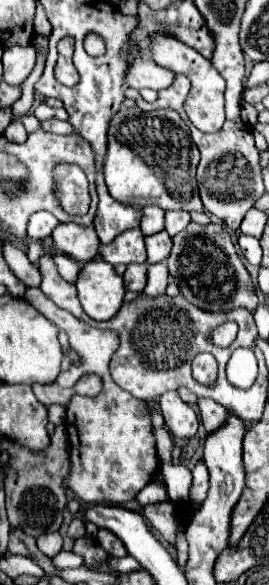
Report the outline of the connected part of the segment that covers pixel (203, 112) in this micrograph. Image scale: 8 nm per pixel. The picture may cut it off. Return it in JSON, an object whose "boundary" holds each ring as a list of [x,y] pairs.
{"boundary":[[[153,35],[149,49],[153,53],[153,59],[175,71],[175,73],[183,73],[189,77],[191,81],[191,93],[185,101],[185,113],[189,115],[191,123],[203,131],[203,133],[215,133],[223,127],[223,91],[225,91],[225,79],[219,75],[219,71],[213,67],[213,63],[209,59],[205,59],[203,55],[199,55],[197,51],[193,51],[189,45],[177,41],[175,37],[163,37],[163,35]]]}

